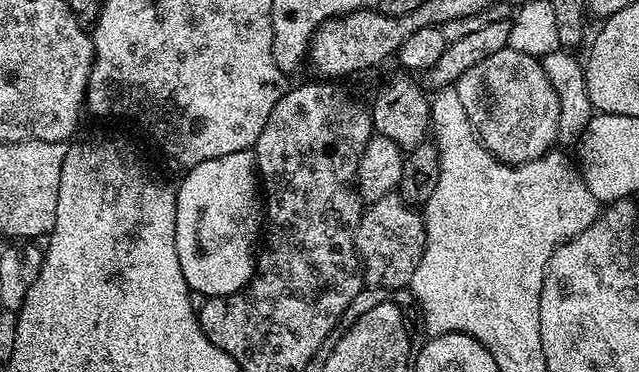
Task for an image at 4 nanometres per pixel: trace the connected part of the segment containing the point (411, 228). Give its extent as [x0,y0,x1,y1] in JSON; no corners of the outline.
[355,191,426,310]

